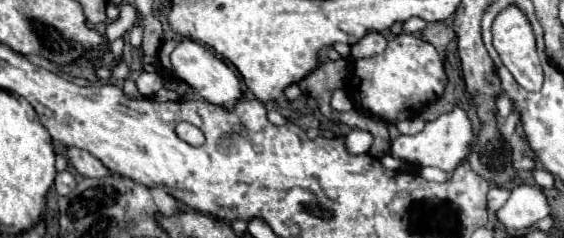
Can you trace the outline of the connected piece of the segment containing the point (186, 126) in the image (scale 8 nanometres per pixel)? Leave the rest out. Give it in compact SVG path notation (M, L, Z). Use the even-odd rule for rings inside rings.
M179 123L175 127L175 133L189 145L203 145L203 141L205 141L203 133L197 127L193 127L191 123Z

